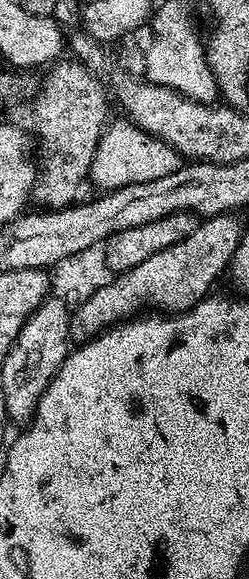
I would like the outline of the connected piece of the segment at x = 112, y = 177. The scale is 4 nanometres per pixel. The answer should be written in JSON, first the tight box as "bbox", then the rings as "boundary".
{"bbox":[90,120,180,192],"boundary":[[[129,120],[111,121],[98,140],[98,147],[90,165],[91,183],[99,186],[99,191],[109,192],[124,185],[156,180],[168,176],[180,167],[180,155],[169,143],[164,142],[157,134],[150,134]]]}

